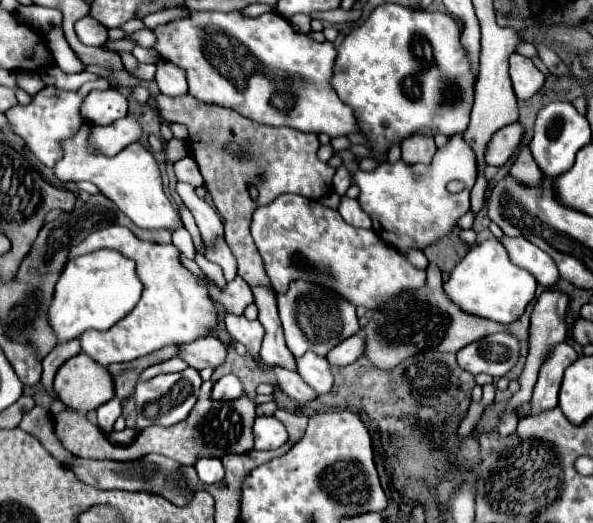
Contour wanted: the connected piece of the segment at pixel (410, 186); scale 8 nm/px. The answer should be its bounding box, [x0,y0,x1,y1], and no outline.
[353,135,477,251]

